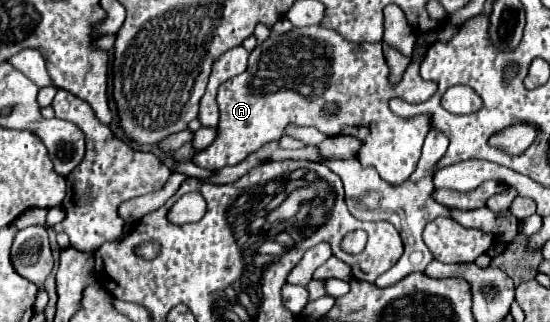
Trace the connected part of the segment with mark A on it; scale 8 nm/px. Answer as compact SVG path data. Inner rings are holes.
M319 25L313 27L303 27L303 29L291 29L283 35L271 35L263 43L259 43L251 53L249 53L249 65L247 69L225 81L219 87L217 93L217 105L221 111L219 119L219 135L213 141L211 147L205 151L199 151L193 155L193 163L203 167L203 169L223 169L227 165L237 165L243 159L247 159L251 153L259 151L263 145L271 141L279 141L285 135L285 129L289 125L297 127L317 127L325 135L355 135L363 141L363 147L359 149L359 161L363 165L375 165L377 173L381 175L383 181L391 185L401 185L411 177L411 173L417 167L421 147L425 141L425 135L429 131L429 119L423 117L413 117L413 119L399 119L395 117L387 101L395 97L403 97L407 101L425 101L435 93L435 83L423 81L419 77L419 61L413 59L411 65L407 67L401 83L397 87L391 87L387 83L389 67L383 57L381 41L377 43L347 43L341 39L341 35L335 35L335 31L327 31ZM335 103L335 115L325 113L325 105Z

